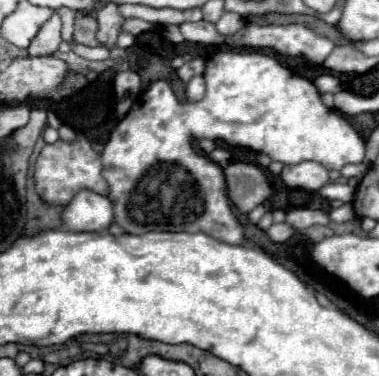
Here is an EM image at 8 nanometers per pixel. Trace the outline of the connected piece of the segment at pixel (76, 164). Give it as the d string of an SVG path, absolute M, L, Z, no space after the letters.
M78 134L78 138L72 142L56 140L54 144L46 144L34 166L34 180L38 196L50 206L64 208L80 190L92 190L108 196L108 184L102 178L102 158L82 134Z

